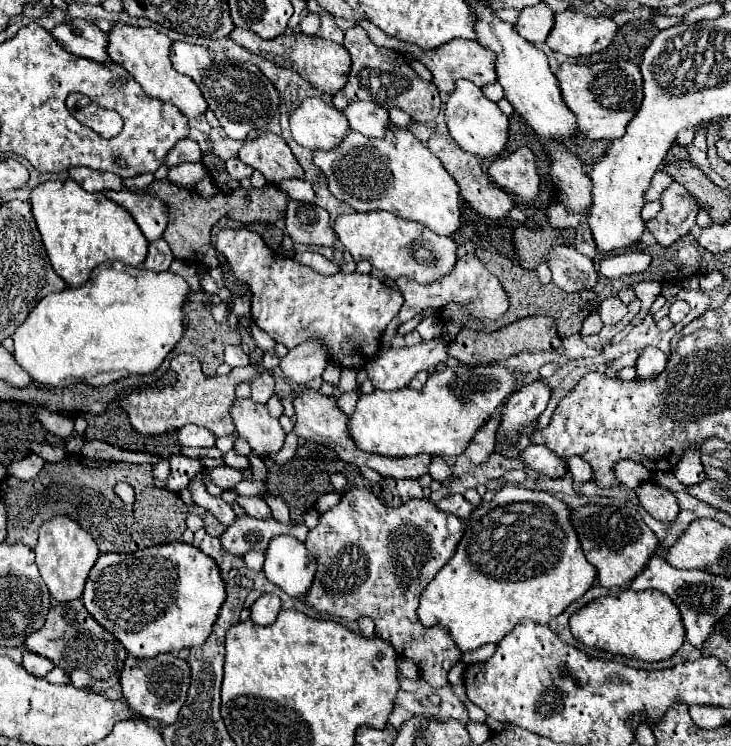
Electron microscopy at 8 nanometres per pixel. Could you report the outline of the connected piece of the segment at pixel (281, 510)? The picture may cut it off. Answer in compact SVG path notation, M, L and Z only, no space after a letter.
M267 493L263 499L265 499L265 503L271 507L273 519L277 519L279 523L285 523L285 525L289 525L289 523L291 523L291 519L289 519L289 509L287 509L287 505L285 505L279 497L275 497L275 495L269 495L269 493Z

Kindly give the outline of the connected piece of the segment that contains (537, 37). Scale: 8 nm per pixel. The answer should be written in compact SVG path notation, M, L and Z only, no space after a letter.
M541 1L521 11L515 29L529 43L543 43L549 37L553 25L555 25L555 11L545 1Z

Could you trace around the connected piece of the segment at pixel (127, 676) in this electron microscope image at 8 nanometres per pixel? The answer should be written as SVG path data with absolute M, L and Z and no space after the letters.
M157 655L151 659L139 659L139 657L127 657L123 673L121 673L121 687L123 695L129 701L129 705L145 719L155 719L161 725L171 725L177 721L181 707L185 705L187 691L191 685L191 669L189 663L179 659L177 655Z

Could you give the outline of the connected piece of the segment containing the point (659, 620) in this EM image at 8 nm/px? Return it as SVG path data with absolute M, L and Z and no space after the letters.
M623 589L615 597L597 597L585 607L581 607L577 613L571 615L571 633L577 641L581 641L587 647L597 647L599 651L607 651L613 655L623 655L631 659L641 659L641 661L663 661L669 659L671 655L677 653L677 649L685 641L685 627L681 621L681 613L675 607L675 603L661 591L649 589L649 591L631 591Z

